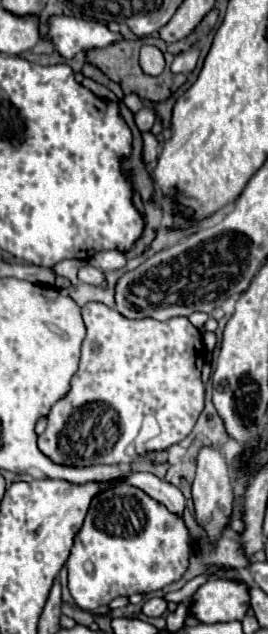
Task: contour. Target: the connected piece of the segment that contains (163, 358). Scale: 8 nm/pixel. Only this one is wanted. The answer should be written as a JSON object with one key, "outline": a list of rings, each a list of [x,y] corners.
{"outline":[[[88,302],[82,308],[82,318],[86,324],[86,338],[82,344],[82,360],[80,360],[80,368],[72,378],[72,390],[70,394],[62,400],[56,402],[48,414],[48,426],[44,430],[44,434],[38,436],[38,448],[54,462],[64,464],[64,466],[96,466],[96,464],[132,464],[136,458],[144,458],[150,456],[154,452],[162,452],[168,450],[170,446],[182,442],[194,428],[198,416],[204,410],[204,382],[200,378],[202,374],[202,366],[204,366],[204,344],[202,344],[202,336],[198,332],[198,328],[194,328],[188,318],[170,318],[166,322],[154,320],[154,318],[142,318],[142,320],[130,320],[126,316],[122,316],[116,308],[110,308],[106,304],[100,302]]]}

